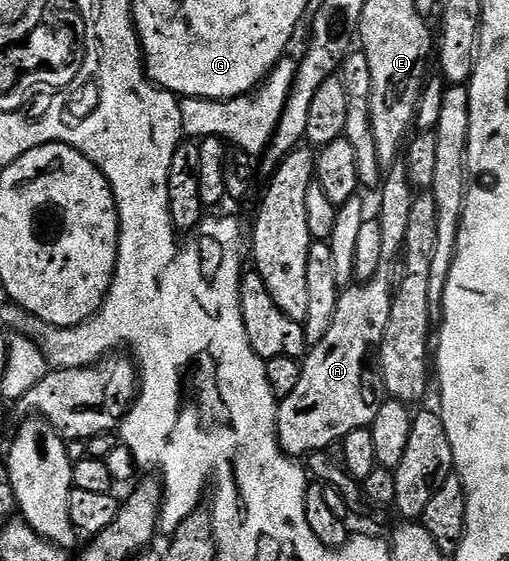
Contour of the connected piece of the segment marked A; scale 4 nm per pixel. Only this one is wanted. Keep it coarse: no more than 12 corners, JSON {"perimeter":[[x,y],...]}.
{"perimeter":[[383,271],[340,292],[275,429],[288,458],[368,428],[363,364],[385,335]]}

